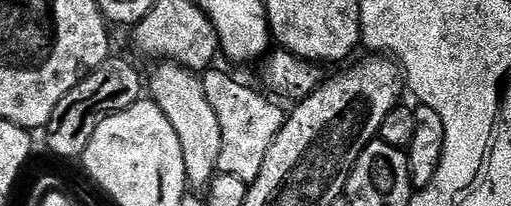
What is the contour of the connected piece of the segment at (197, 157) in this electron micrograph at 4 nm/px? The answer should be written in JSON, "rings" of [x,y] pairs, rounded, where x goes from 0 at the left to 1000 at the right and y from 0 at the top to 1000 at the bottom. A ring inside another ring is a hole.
{"rings":[[[331,301],[311,306],[307,325],[294,388],[290,369],[292,481],[299,485],[305,515],[313,515],[313,534],[321,534],[321,573],[329,573],[337,631],[344,631],[344,670],[352,670],[352,728],[360,728],[366,898],[380,922],[403,922],[427,835],[431,592],[425,587],[415,515],[407,515],[395,403],[382,354]]]}

